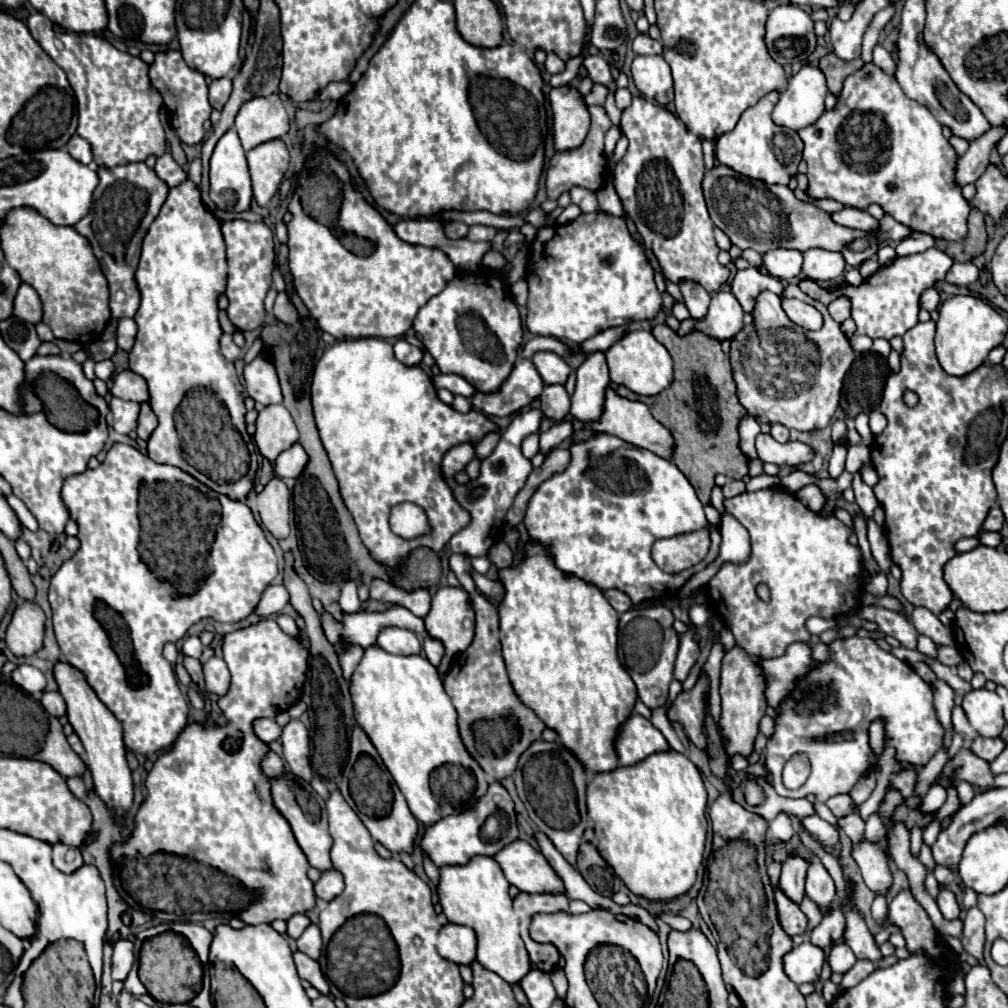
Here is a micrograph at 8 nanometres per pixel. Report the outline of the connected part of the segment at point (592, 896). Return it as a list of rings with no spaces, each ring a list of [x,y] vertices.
[[[538,832],[536,838],[538,838],[538,844],[540,844],[540,852],[544,854],[548,864],[554,868],[554,872],[564,882],[566,896],[570,900],[584,900],[590,908],[604,908],[606,900],[586,884],[586,880],[580,876],[576,866],[568,864],[568,860],[564,860],[564,856],[554,848],[554,844],[544,834]]]

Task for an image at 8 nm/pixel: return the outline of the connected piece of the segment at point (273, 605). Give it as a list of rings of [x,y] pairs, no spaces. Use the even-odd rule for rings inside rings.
[[[270,584],[264,590],[264,594],[256,606],[256,614],[262,618],[280,614],[284,608],[284,598],[286,598],[286,588],[282,584]]]

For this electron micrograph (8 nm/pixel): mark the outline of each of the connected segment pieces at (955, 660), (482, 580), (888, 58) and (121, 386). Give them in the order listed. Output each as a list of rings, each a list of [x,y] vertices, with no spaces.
[[[938,646],[938,660],[947,666],[957,666],[963,661],[957,646]]]
[[[471,569],[471,575],[475,582],[476,587],[482,592],[484,596],[488,596],[494,600],[498,600],[499,602],[502,600],[504,596],[504,588],[500,581],[497,582],[495,580],[488,579],[485,575],[481,575]]]
[[[874,46],[874,62],[886,72],[886,74],[892,74],[896,70],[896,64],[892,60],[892,54],[888,50],[884,50],[882,46]]]
[[[129,369],[116,373],[110,392],[112,392],[112,396],[118,396],[122,400],[132,400],[138,404],[148,402],[146,380]]]

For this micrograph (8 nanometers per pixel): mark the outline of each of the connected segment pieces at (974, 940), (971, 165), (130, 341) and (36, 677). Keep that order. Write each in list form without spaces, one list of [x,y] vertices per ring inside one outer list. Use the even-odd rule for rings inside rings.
[[[974,906],[968,910],[968,920],[964,920],[964,932],[962,932],[962,946],[964,952],[970,952],[980,964],[988,966],[984,960],[984,914]]]
[[[990,128],[984,136],[980,136],[978,140],[974,140],[968,148],[968,152],[964,156],[958,158],[956,164],[956,184],[958,186],[966,186],[966,184],[974,184],[978,180],[978,176],[986,170],[988,166],[988,156],[992,146],[1006,134],[1006,128]]]
[[[124,318],[118,322],[118,330],[116,330],[116,342],[118,348],[122,348],[124,352],[130,352],[136,340],[136,322],[132,318]]]
[[[20,664],[14,672],[12,672],[12,680],[24,688],[30,696],[40,696],[46,688],[46,678],[44,674],[34,668],[34,666],[28,666],[28,664]]]

